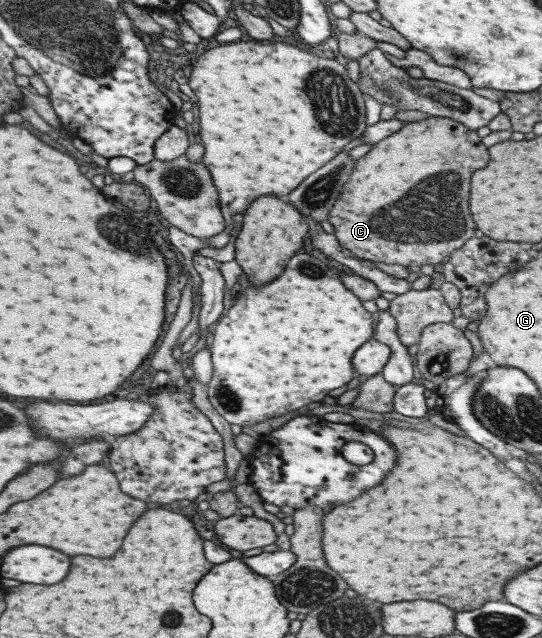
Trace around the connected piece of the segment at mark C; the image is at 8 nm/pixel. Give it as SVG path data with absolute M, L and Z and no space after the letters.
M434 116L420 120L420 122L403 122L396 132L374 143L368 152L355 161L349 179L343 184L342 192L330 207L327 221L332 225L333 235L337 243L356 258L383 262L384 264L399 264L400 266L416 265L420 267L423 264L432 264L438 267L442 258L449 256L466 240L474 237L476 226L472 224L470 214L468 214L468 180L470 180L470 174L476 168L486 166L486 162L488 162L487 146L481 143L481 138L476 135L476 131L466 129L463 124L456 122L456 120Z

